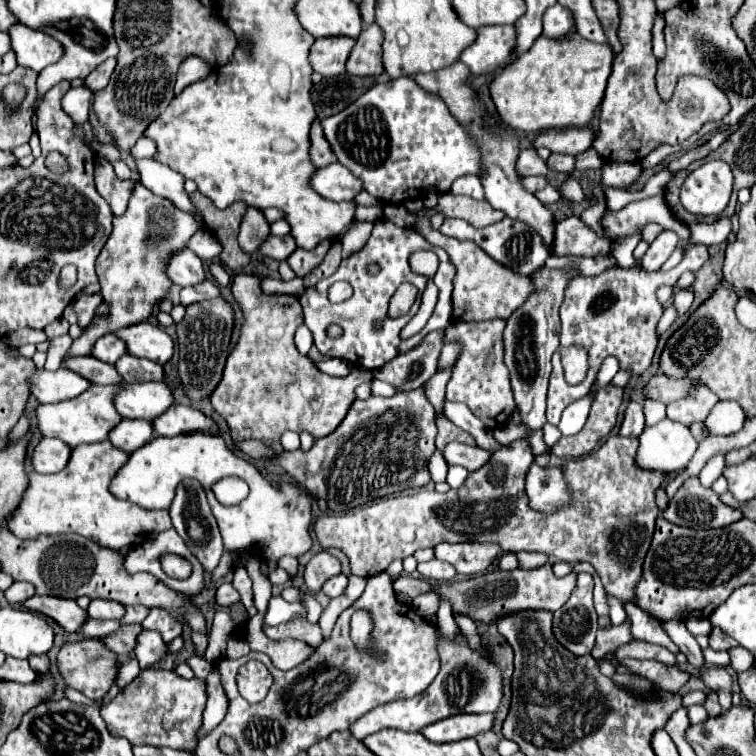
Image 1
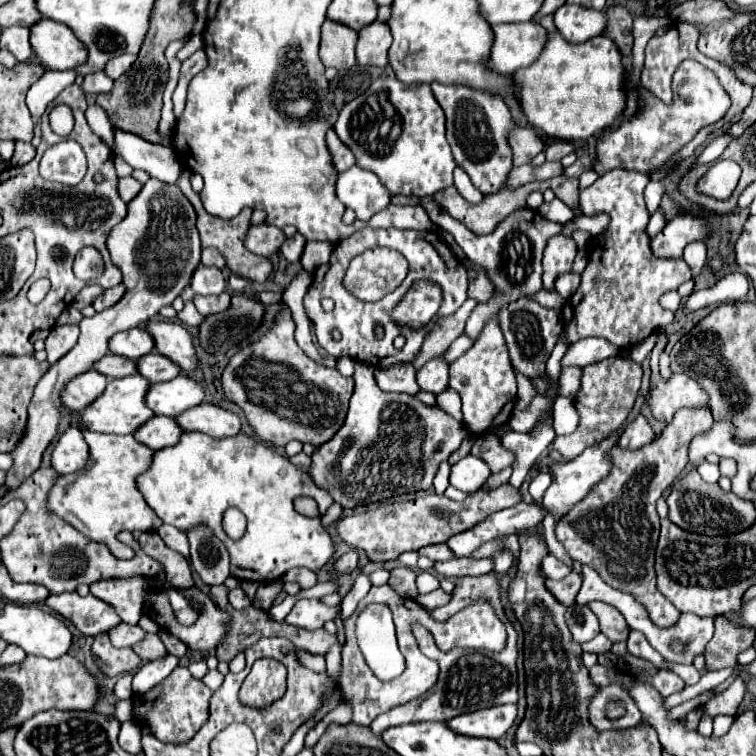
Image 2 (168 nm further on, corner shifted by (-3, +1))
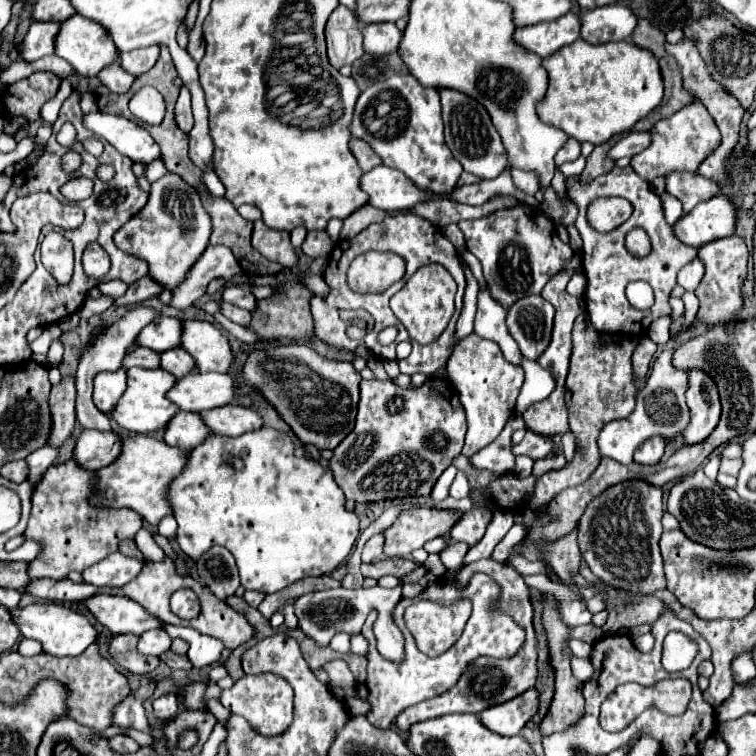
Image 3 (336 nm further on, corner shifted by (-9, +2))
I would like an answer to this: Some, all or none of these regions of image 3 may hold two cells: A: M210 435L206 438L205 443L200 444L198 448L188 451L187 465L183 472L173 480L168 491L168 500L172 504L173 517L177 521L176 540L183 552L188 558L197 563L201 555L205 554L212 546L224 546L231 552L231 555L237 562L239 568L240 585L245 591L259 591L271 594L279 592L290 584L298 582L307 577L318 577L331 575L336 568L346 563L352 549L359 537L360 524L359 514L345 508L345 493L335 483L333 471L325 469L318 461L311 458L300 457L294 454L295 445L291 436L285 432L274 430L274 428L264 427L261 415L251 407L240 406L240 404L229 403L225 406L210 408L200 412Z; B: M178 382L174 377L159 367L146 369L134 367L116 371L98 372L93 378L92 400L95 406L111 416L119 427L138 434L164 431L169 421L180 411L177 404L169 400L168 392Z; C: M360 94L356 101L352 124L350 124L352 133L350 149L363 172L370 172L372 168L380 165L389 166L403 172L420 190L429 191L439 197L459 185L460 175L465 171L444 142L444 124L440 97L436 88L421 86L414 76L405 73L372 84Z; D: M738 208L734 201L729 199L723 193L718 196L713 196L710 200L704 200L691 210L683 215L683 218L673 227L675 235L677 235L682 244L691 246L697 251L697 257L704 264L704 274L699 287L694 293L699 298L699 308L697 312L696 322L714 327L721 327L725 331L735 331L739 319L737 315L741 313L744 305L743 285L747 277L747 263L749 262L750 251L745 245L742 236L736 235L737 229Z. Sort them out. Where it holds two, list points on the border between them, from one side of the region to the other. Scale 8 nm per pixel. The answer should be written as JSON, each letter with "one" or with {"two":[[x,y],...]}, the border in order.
{"A":{"two":[[263,427],[245,431],[236,436],[210,433]]},"B":{"two":[[127,369],[126,387],[112,409],[111,415]]},"C":{"two":[[352,138],[357,137],[366,142],[380,158],[382,164]]},"D":{"two":[[735,235],[731,234],[713,239],[697,248]]}}

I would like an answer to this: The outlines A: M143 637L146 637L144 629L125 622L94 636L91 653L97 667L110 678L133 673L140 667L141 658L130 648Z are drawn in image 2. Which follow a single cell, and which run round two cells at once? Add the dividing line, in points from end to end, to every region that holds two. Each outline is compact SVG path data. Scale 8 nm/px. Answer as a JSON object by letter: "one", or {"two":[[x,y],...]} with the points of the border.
{"A":{"two":[[106,631],[106,635],[115,646],[129,648]]}}

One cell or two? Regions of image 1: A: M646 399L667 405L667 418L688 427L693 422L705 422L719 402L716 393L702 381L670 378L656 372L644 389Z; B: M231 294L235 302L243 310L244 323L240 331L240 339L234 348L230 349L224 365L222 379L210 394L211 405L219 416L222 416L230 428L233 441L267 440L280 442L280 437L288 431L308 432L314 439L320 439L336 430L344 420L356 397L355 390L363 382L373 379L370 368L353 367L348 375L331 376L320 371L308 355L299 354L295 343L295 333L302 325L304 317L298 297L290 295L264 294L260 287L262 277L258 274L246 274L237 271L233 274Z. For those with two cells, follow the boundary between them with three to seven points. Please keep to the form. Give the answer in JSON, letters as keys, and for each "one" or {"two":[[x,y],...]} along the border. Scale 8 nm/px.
{"A":{"two":[[695,382],[678,398],[666,404]]},"B":"one"}

